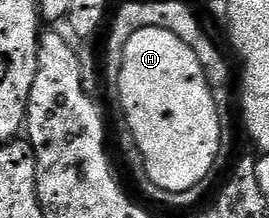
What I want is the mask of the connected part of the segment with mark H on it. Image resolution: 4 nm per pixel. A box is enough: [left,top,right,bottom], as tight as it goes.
[118,28,222,192]

